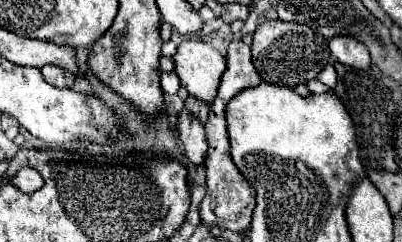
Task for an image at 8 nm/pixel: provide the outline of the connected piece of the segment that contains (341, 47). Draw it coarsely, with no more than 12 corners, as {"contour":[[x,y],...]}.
{"contour":[[349,36],[329,42],[331,54],[341,64],[367,70],[369,50]]}

